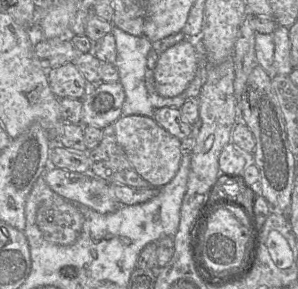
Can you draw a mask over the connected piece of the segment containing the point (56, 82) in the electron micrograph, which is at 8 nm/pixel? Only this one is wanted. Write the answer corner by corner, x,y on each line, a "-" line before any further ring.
72,62
48,71
48,82
51,91
59,99
83,100
87,81

